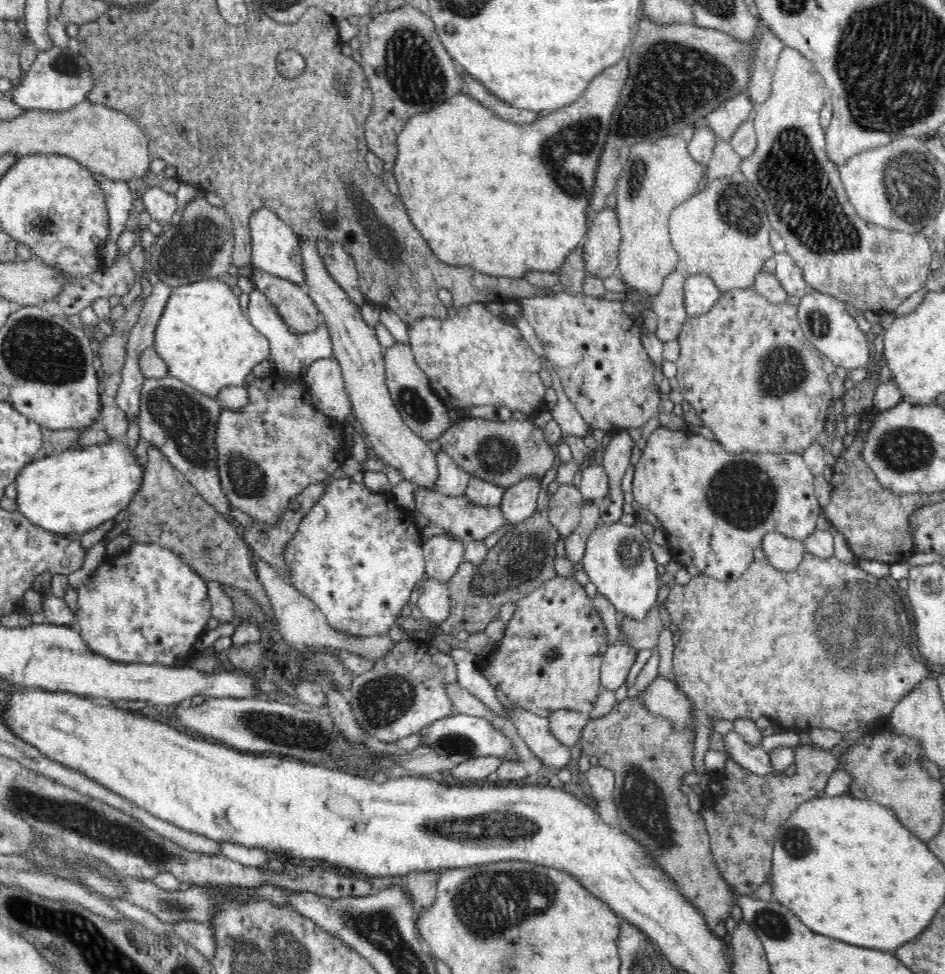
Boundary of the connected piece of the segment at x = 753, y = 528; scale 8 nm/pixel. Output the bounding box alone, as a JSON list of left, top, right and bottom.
[632,425,812,581]

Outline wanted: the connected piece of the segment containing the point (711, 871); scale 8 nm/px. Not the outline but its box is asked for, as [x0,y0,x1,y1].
[582,695,734,930]

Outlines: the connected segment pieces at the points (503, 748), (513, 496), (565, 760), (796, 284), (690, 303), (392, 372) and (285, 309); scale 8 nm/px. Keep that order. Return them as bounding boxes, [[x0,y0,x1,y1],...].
[[420,713,519,762],[499,476,541,524],[507,706,572,769],[774,252,809,298],[683,274,722,317],[383,342,452,442],[251,268,322,334]]

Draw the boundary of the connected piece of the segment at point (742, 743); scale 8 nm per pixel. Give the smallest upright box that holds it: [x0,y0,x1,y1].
[723,730,774,775]

